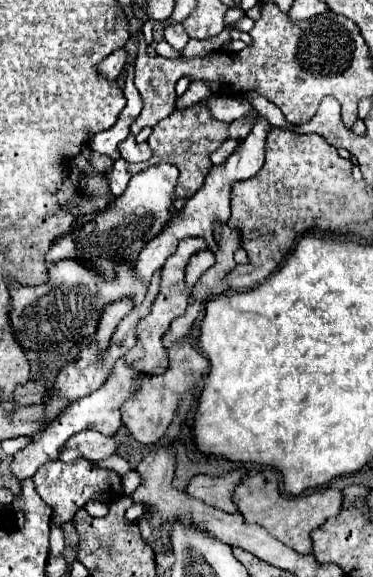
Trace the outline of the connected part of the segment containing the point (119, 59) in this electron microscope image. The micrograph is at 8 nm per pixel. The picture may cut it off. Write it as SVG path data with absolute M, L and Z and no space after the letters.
M119 48L119 50L115 50L113 54L109 54L103 62L101 62L101 74L105 76L105 78L111 78L111 80L115 80L121 72L123 72L123 66L125 66L125 62L127 62L127 50L125 48Z

